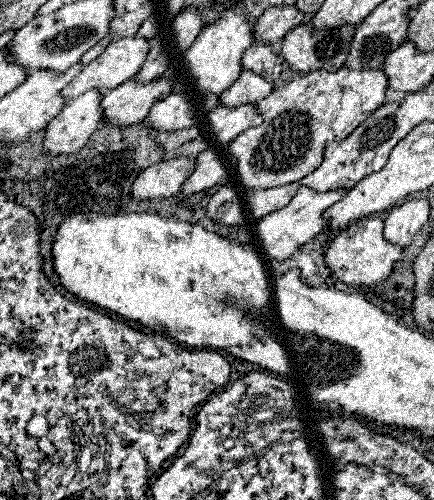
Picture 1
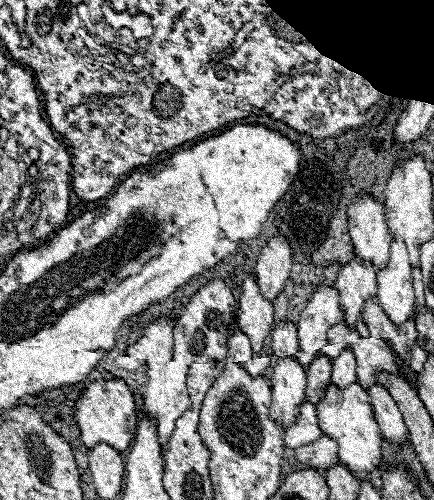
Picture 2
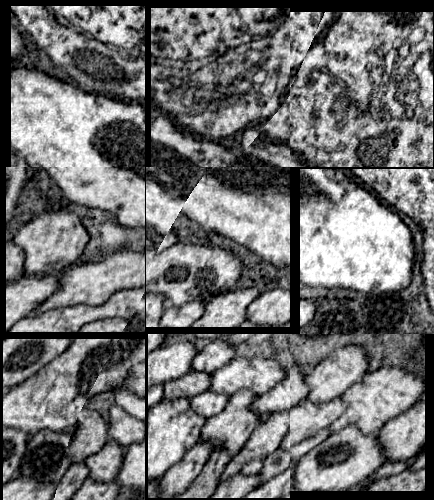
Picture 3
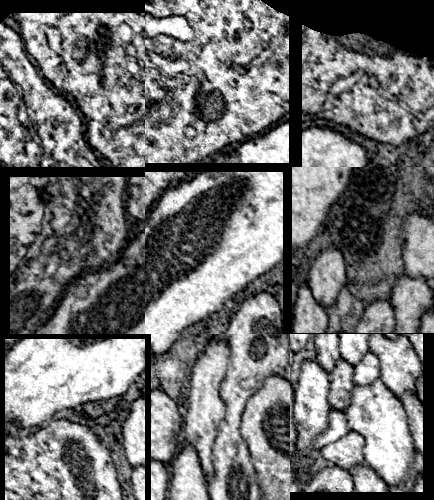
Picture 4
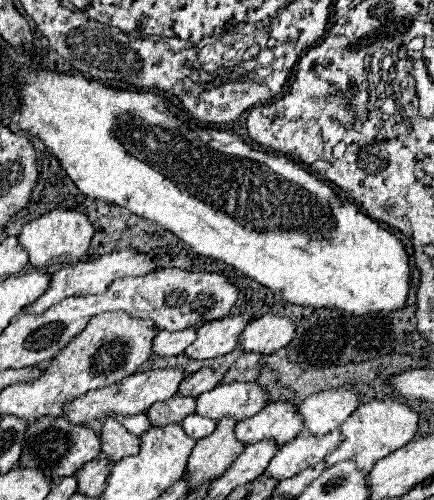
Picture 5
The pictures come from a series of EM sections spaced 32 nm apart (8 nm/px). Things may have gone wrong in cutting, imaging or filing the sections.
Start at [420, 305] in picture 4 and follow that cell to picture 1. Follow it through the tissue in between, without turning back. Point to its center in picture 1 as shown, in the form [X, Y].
[126, 104]

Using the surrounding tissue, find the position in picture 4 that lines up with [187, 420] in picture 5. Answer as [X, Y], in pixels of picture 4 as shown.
[357, 380]

